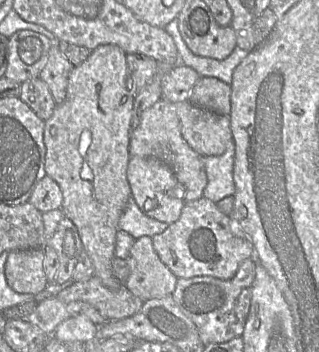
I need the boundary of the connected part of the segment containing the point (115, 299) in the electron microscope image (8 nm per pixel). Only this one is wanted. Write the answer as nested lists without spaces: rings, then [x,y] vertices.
[[[94,275],[87,280],[74,282],[55,297],[64,303],[85,302],[95,308],[107,321],[131,317],[141,309],[144,303],[124,284],[117,290],[112,290],[105,287]]]

